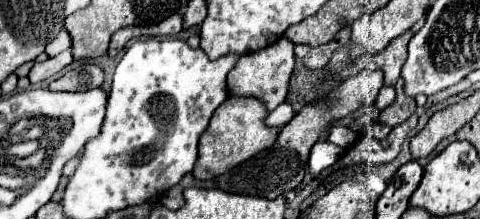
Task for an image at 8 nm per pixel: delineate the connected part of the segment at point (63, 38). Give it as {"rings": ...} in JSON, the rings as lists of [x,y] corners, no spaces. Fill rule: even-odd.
{"rings":[[[61,30],[61,32],[47,44],[45,54],[47,54],[47,56],[57,56],[59,52],[63,52],[63,50],[67,50],[67,48],[71,48],[71,38],[69,38],[69,34],[67,34],[65,30]]]}

